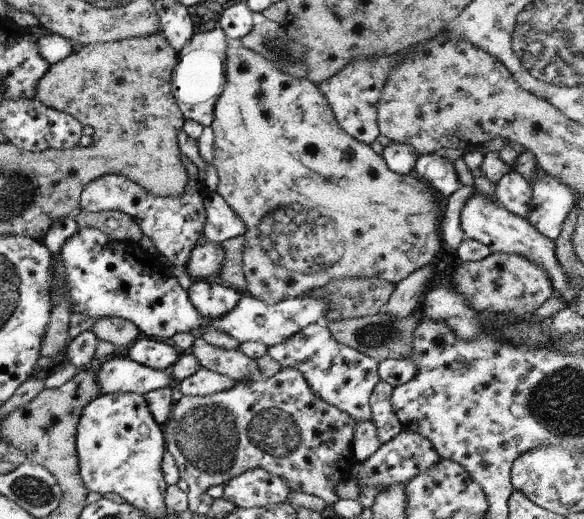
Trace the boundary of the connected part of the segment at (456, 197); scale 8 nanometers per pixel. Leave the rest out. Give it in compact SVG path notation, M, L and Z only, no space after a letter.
M461 185L448 197L446 210L442 212L441 238L451 249L457 250L462 240L466 239L461 227L460 215L463 206L474 192L474 186Z

